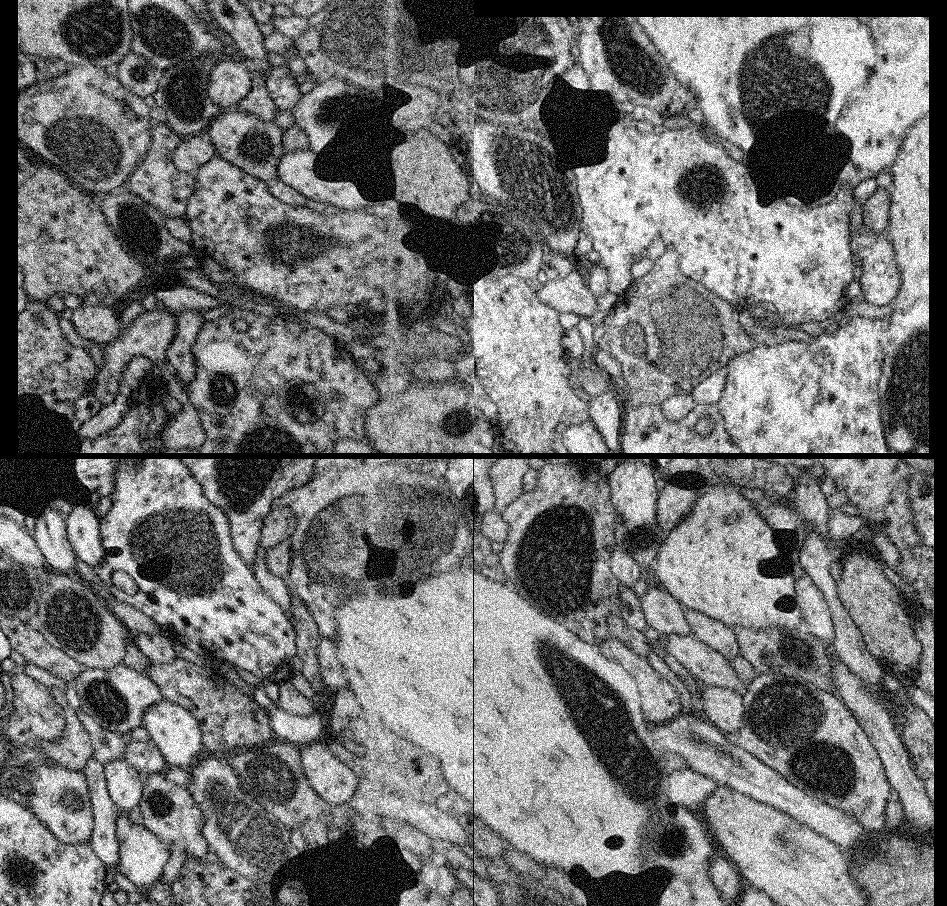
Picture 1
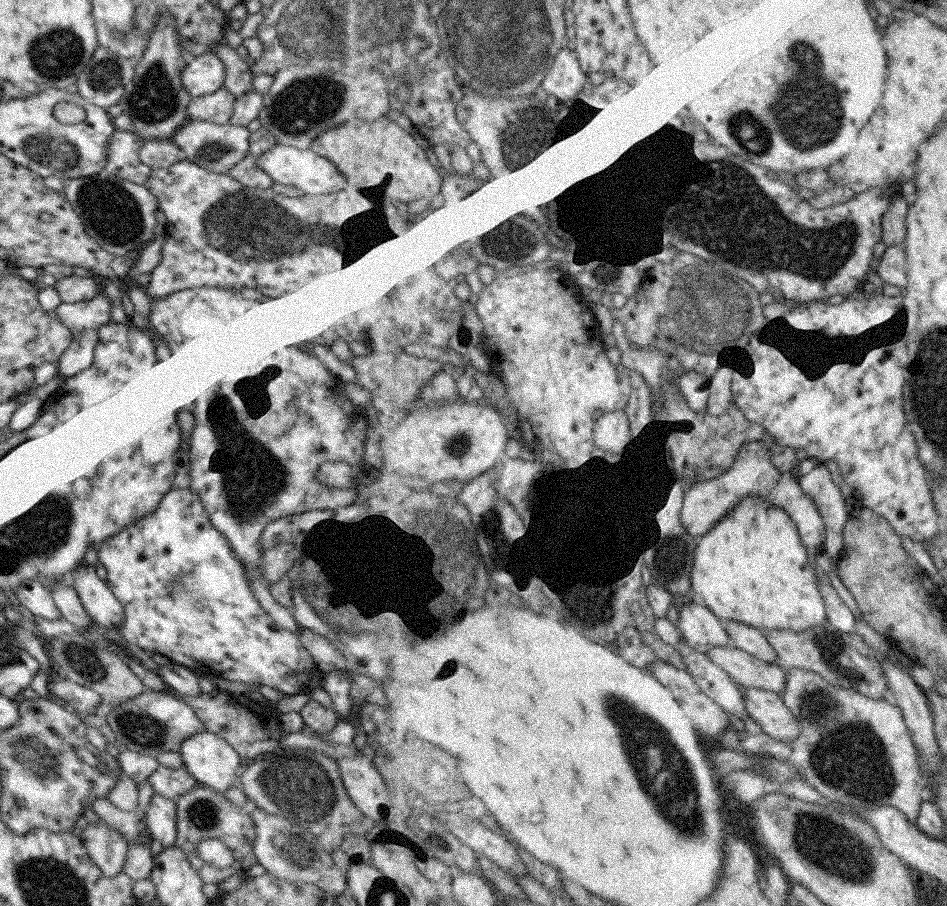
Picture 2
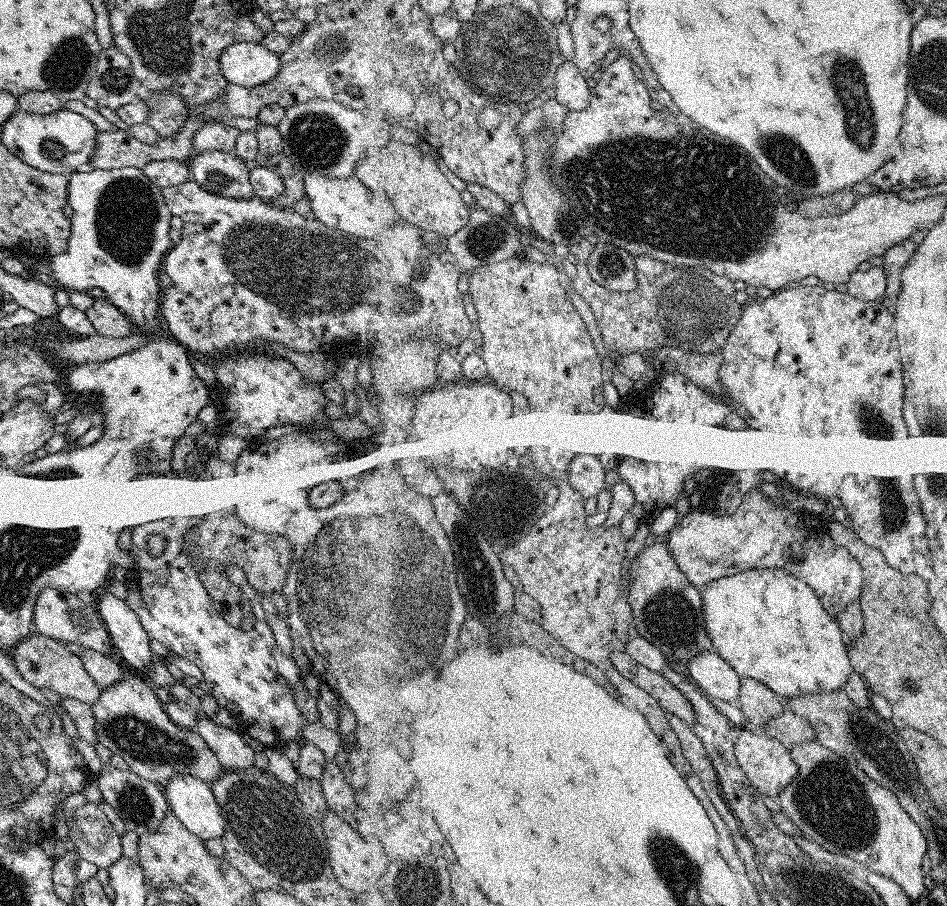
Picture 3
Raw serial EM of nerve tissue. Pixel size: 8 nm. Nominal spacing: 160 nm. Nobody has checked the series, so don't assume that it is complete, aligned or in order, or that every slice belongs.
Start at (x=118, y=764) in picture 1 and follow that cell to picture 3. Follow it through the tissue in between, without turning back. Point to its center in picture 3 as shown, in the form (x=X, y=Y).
(x=126, y=877)

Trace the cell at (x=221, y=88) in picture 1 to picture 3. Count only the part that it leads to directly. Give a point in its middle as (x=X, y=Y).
(x=246, y=65)

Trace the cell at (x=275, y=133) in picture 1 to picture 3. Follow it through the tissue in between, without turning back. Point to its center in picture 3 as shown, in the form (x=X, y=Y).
(x=223, y=175)

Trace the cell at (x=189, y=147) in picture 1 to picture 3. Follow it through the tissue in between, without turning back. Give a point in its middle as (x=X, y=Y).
(x=162, y=173)

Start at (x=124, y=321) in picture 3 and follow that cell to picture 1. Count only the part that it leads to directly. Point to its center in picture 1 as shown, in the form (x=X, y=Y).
(x=100, y=325)

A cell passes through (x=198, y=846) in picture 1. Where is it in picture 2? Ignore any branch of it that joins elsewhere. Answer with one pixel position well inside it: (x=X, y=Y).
(x=202, y=814)

